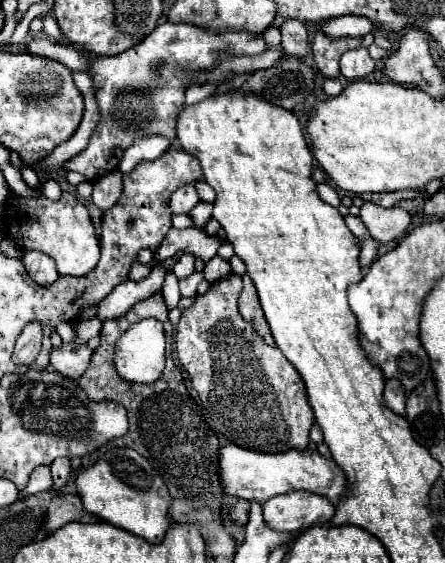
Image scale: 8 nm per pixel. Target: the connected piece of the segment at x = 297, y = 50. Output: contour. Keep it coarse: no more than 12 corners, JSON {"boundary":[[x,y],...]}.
{"boundary":[[302,21],[282,23],[284,53],[304,57],[308,31]]}

